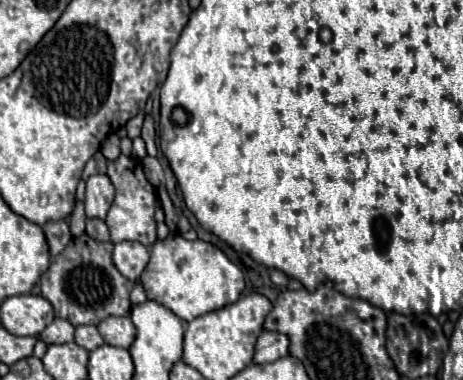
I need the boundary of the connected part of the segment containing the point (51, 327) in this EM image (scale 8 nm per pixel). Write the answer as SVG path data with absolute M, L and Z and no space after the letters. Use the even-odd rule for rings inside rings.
M54 318L52 324L48 324L40 338L46 342L46 344L66 344L66 342L72 342L74 340L74 326L68 322L68 320L62 320L62 318Z

